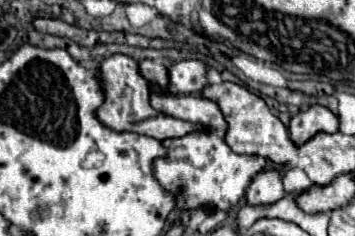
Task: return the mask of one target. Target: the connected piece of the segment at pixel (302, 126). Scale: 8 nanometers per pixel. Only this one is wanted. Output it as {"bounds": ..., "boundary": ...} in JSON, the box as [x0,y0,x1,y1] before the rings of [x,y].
{"bounds":[288,105,338,145],"boundary":[[[310,105],[306,111],[290,117],[288,131],[292,141],[300,145],[308,141],[308,137],[314,137],[318,131],[338,131],[338,117],[322,105]]]}

